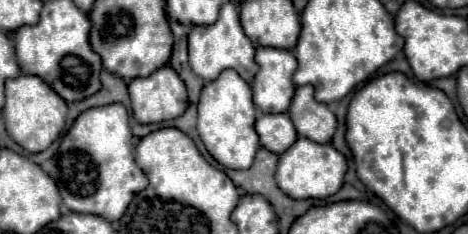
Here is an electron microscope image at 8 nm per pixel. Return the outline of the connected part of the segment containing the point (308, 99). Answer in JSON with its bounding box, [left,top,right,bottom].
[289,85,337,143]

